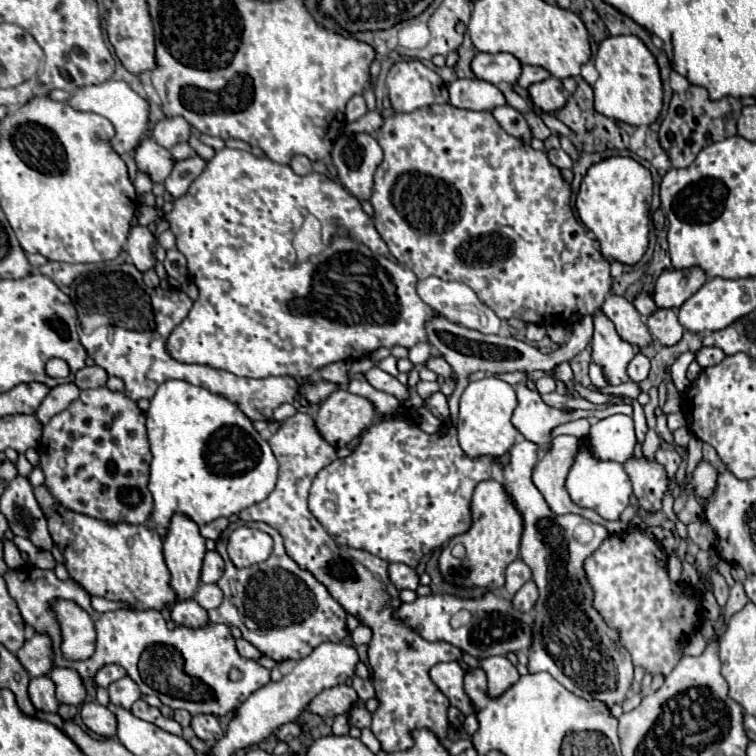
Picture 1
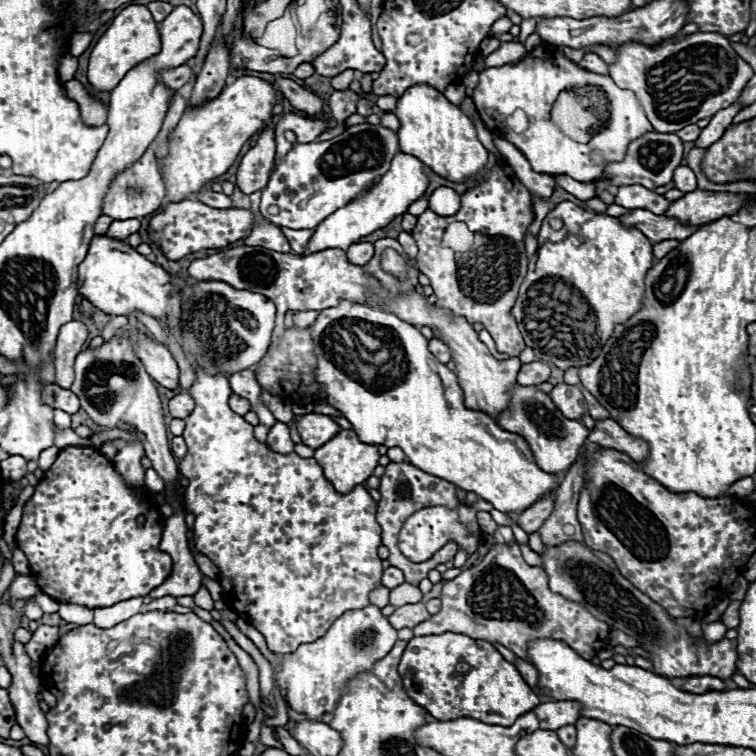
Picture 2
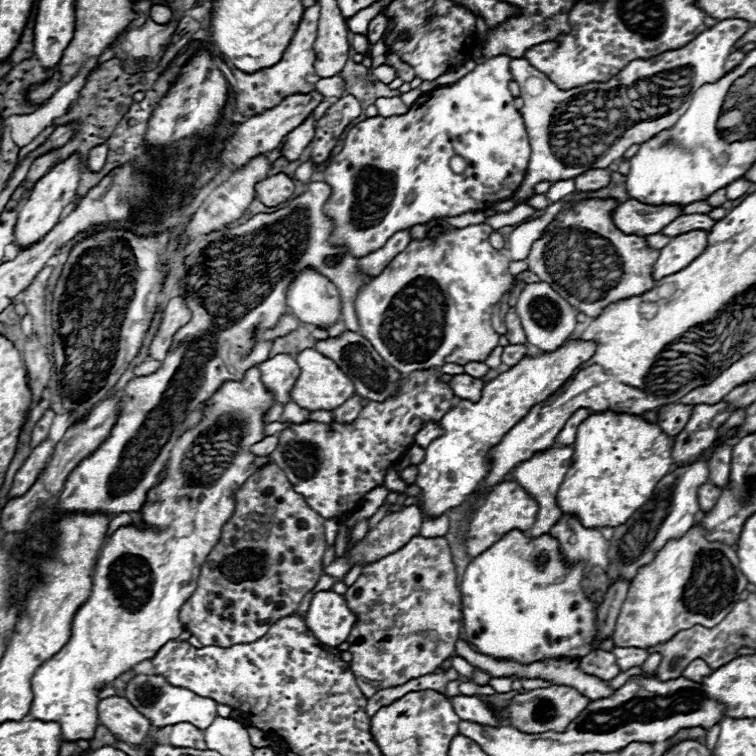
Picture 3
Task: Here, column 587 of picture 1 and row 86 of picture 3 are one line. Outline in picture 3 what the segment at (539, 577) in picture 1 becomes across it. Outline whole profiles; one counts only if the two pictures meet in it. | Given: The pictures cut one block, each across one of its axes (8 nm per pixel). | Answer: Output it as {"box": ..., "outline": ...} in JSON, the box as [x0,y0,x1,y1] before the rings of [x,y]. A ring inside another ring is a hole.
{"box":[492,20,750,210],"outline":[[[722,20],[678,50],[664,52],[650,60],[632,60],[608,82],[590,82],[570,90],[558,88],[544,72],[530,66],[526,58],[512,60],[510,72],[512,80],[518,82],[520,96],[524,100],[520,114],[528,132],[532,156],[526,168],[524,184],[516,190],[516,196],[494,204],[492,210],[512,210],[516,200],[534,196],[532,188],[538,182],[570,180],[592,168],[608,168],[612,162],[622,158],[632,144],[642,144],[654,134],[676,124],[690,104],[692,90],[704,82],[716,82],[726,74],[724,62],[736,40],[740,40],[748,28],[750,22],[746,20]],[[530,76],[540,78],[544,84],[542,92],[536,96],[528,94],[524,88]]]}

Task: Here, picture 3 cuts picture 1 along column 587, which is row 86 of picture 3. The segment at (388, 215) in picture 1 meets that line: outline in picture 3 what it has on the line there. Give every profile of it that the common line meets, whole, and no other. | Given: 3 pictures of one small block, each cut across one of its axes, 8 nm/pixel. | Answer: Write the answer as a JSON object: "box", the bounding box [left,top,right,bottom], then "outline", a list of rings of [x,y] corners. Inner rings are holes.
{"box":[230,4,320,116],"outline":[[[318,4],[304,10],[302,20],[288,44],[288,48],[284,50],[280,62],[276,62],[274,66],[254,72],[254,74],[246,74],[246,72],[240,72],[238,68],[232,68],[232,76],[236,78],[236,84],[230,86],[230,90],[232,90],[238,114],[258,116],[266,110],[272,110],[274,106],[278,106],[284,98],[288,98],[292,94],[310,94],[312,90],[316,90],[316,82],[320,80],[320,76],[314,70],[314,62],[316,62],[314,40],[316,40],[316,30],[318,30],[318,18],[320,18]]]}

